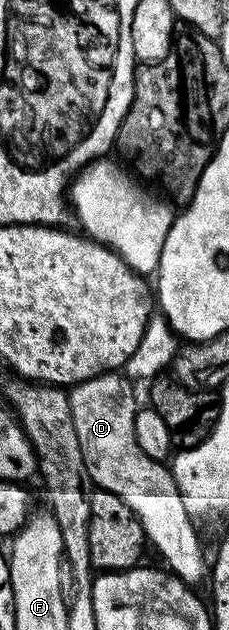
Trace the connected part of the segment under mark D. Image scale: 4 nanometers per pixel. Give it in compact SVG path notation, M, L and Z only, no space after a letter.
M110 372L68 391L75 436L79 436L79 448L83 448L85 472L94 487L119 496L135 512L139 524L143 524L148 545L165 557L164 565L175 577L193 588L196 582L207 578L205 550L193 527L195 519L183 506L170 467L154 458L142 443L142 447L137 443L137 402L131 387L129 378Z

